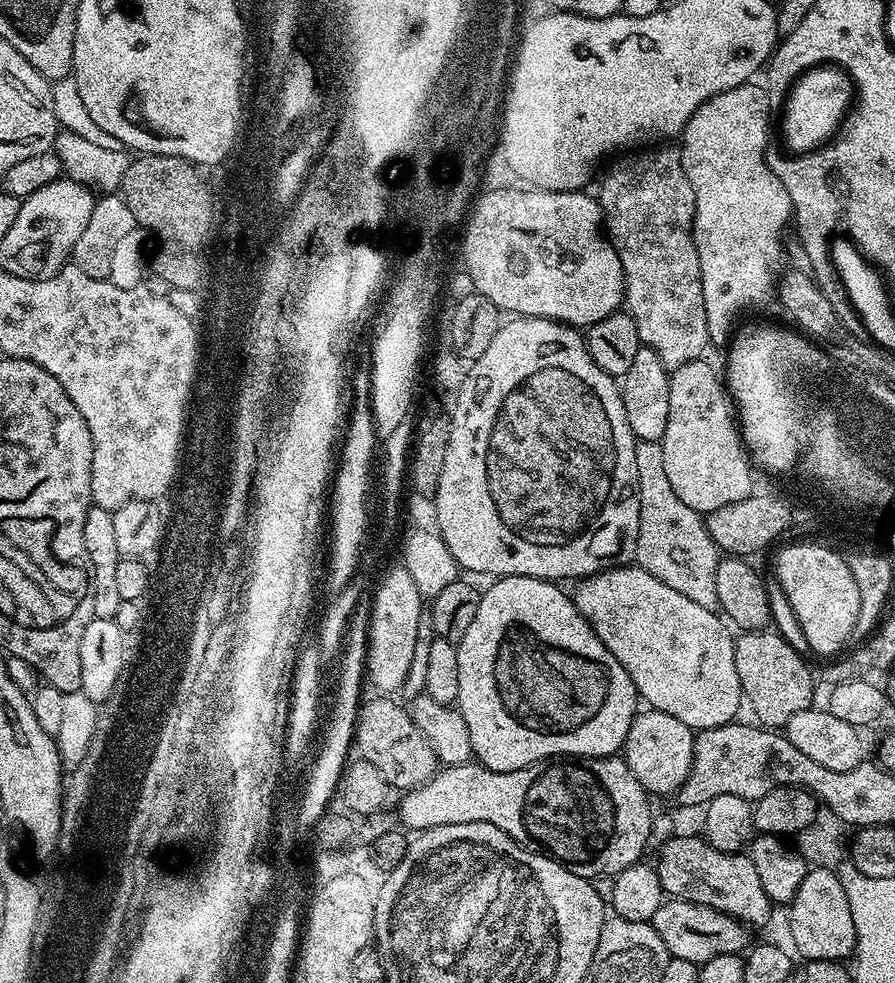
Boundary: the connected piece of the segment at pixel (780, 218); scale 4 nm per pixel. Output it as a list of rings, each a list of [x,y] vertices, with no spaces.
[[[756,82],[739,84],[736,88],[711,96],[706,103],[698,106],[690,122],[686,122],[679,141],[681,144],[678,145],[686,178],[690,178],[690,186],[694,186],[696,209],[692,237],[702,270],[706,330],[713,345],[727,345],[734,335],[734,329],[741,323],[740,312],[770,303],[778,292],[778,277],[782,272],[780,259],[784,256],[784,248],[780,245],[780,231],[787,224],[789,227],[794,209],[786,186],[782,186],[780,179],[770,170],[769,157],[764,156],[764,151],[768,148],[768,115],[771,112],[772,104]]]

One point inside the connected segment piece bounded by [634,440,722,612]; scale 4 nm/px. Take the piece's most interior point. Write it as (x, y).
(673, 543)

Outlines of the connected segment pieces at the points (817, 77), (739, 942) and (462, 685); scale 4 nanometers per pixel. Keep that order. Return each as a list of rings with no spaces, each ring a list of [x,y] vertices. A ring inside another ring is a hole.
[[[836,66],[808,69],[795,81],[784,108],[784,140],[796,154],[811,152],[836,135],[854,100],[854,85],[847,72]]]
[[[665,899],[664,904],[658,906],[658,914],[654,914],[654,918],[650,923],[658,934],[658,938],[662,938],[662,942],[666,942],[666,950],[669,957],[686,958],[686,962],[694,962],[698,965],[704,964],[710,958],[718,958],[718,954],[743,953],[750,944],[750,941],[748,941],[749,925],[734,919],[732,916],[722,914],[710,906],[702,906],[701,904],[686,902],[685,900]]]
[[[501,576],[493,579],[492,584],[480,593],[478,602],[478,614],[474,614],[474,622],[470,622],[470,627],[466,634],[456,644],[458,654],[458,698],[456,704],[460,709],[462,718],[466,718],[466,730],[470,730],[470,742],[472,743],[472,755],[485,768],[495,772],[509,772],[525,768],[531,764],[536,764],[540,760],[550,760],[553,758],[571,758],[574,756],[614,756],[623,749],[626,742],[626,734],[630,730],[632,720],[638,711],[638,697],[636,687],[622,670],[622,662],[606,650],[606,646],[594,634],[590,622],[576,609],[575,599],[563,592],[559,583],[551,580],[539,580],[529,576]]]

